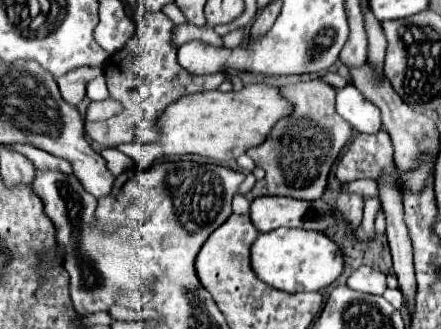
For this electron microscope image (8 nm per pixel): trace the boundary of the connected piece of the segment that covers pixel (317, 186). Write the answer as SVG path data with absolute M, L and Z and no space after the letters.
M308 80L292 86L284 86L280 94L292 104L292 114L278 120L266 142L256 148L250 148L246 154L254 160L256 166L266 170L266 178L246 194L248 200L258 196L290 196L298 200L318 200L326 190L328 172L338 158L344 144L352 138L350 124L338 116L334 108L336 88L324 80Z

